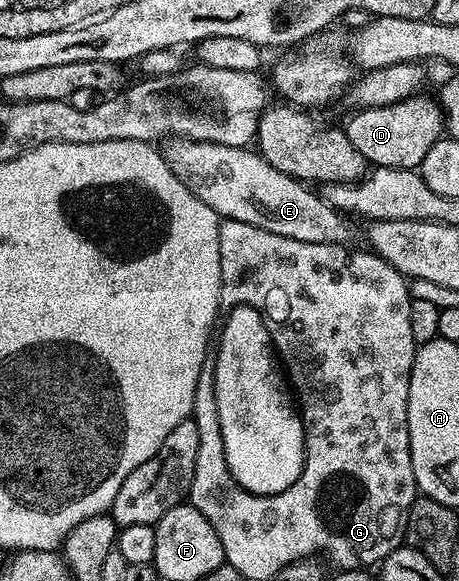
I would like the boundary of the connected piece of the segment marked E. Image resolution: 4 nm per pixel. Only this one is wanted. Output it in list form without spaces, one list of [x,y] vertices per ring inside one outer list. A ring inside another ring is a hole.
[[[170,138],[165,141],[164,155],[172,174],[176,174],[176,178],[180,178],[180,182],[184,182],[184,186],[188,186],[188,190],[204,202],[204,206],[212,206],[222,220],[248,222],[248,226],[256,226],[284,238],[296,238],[296,242],[350,246],[360,236],[359,229],[357,232],[350,225],[349,215],[334,209],[313,187],[276,170],[276,166],[249,147]]]

